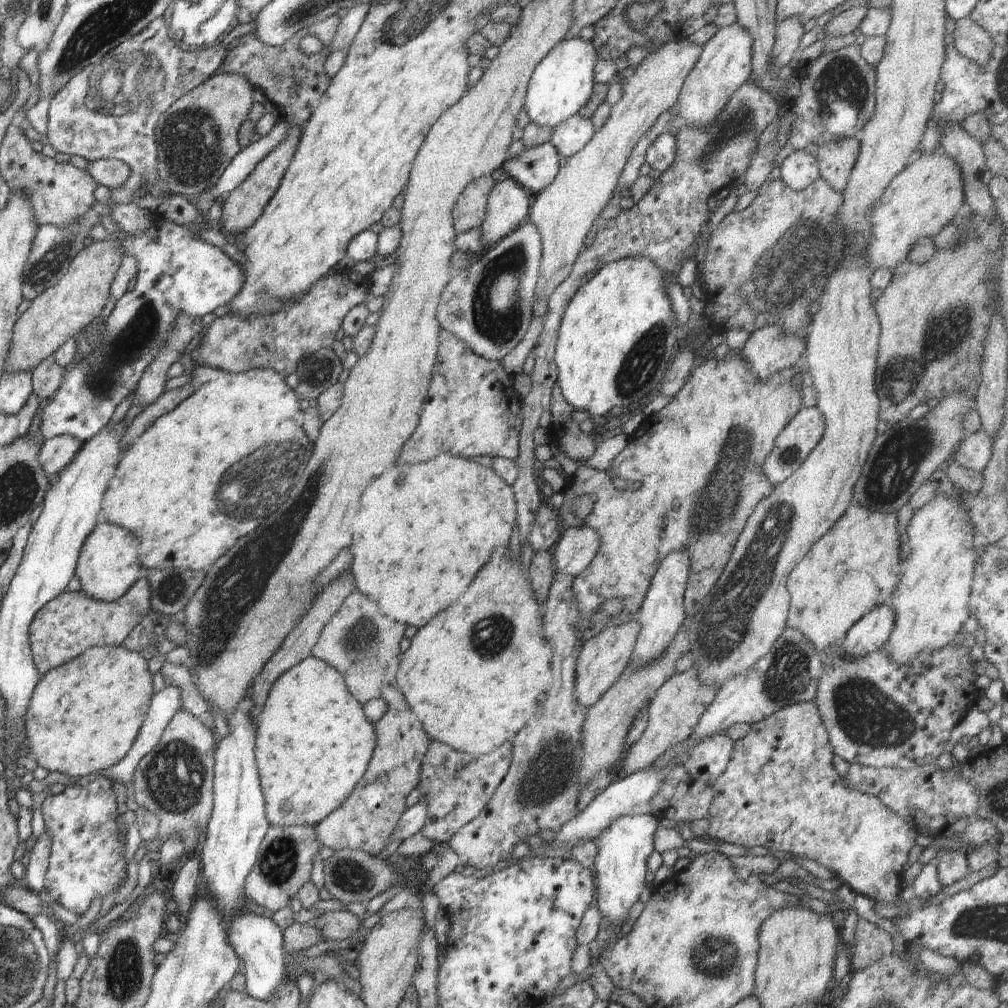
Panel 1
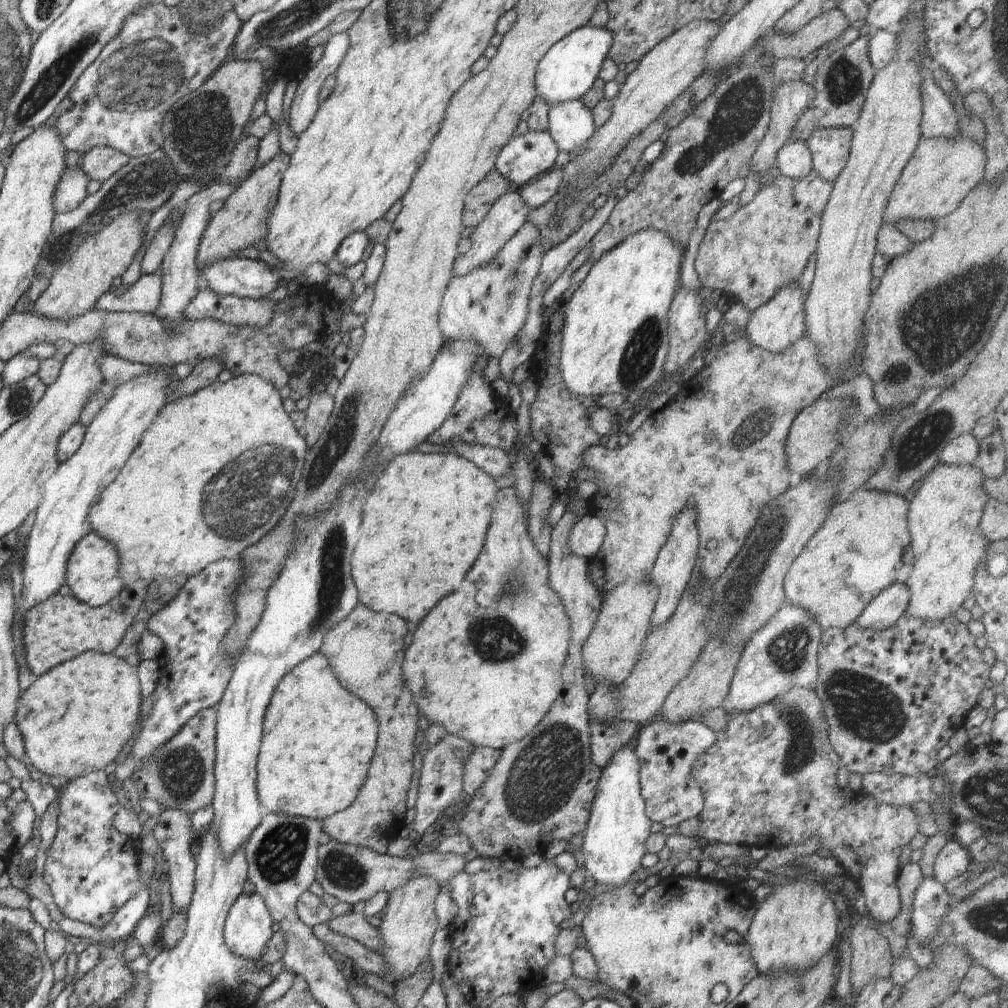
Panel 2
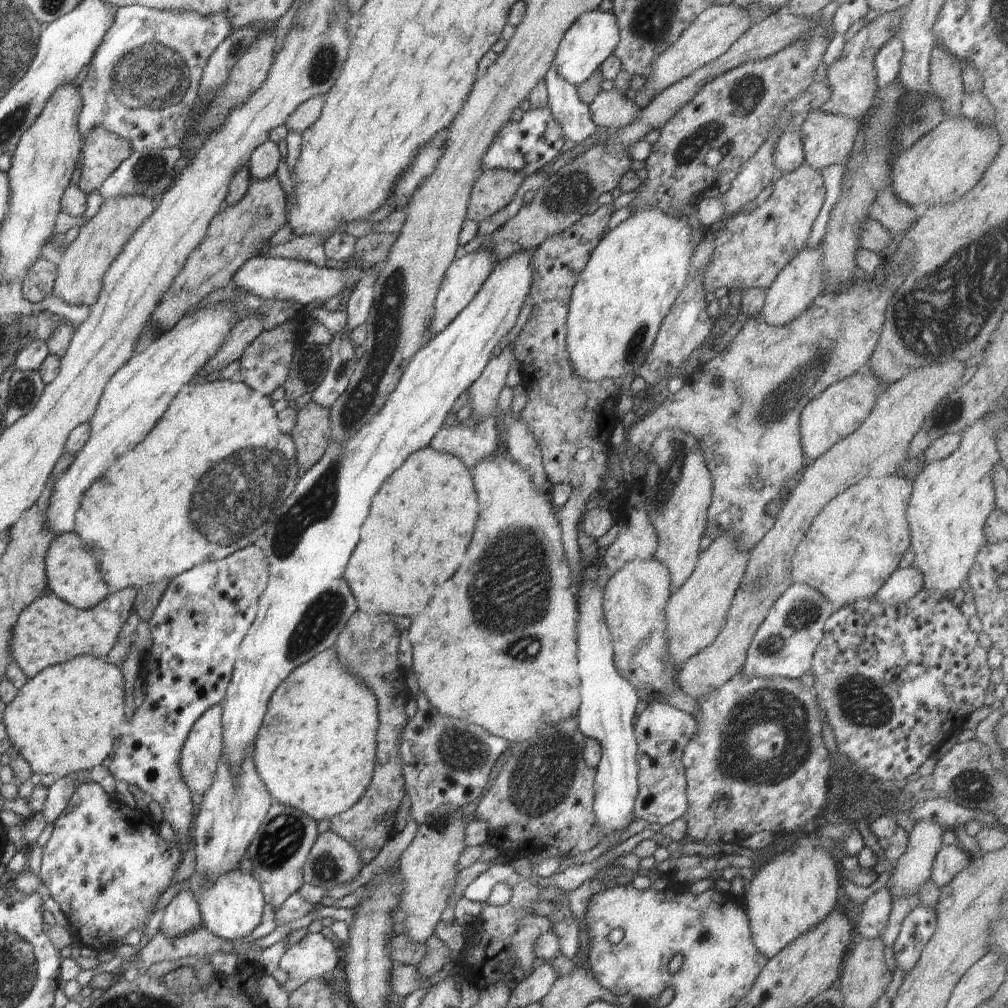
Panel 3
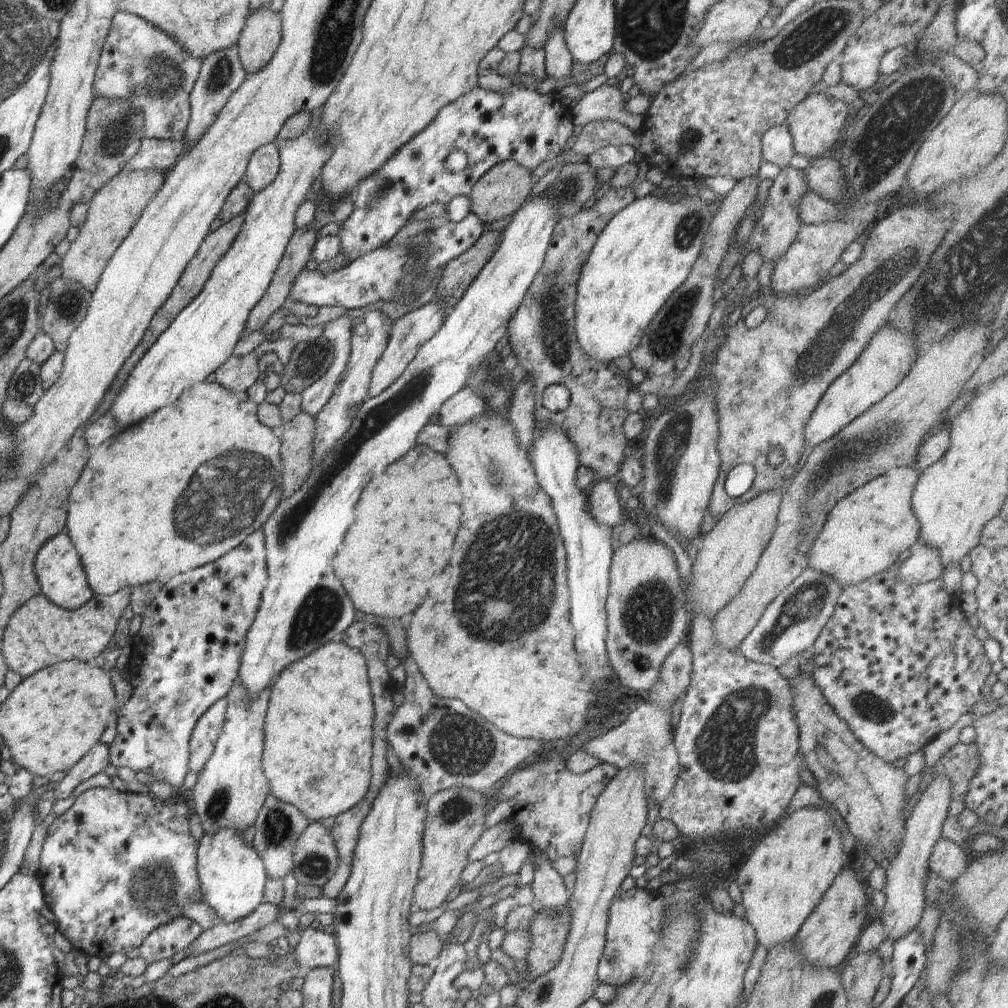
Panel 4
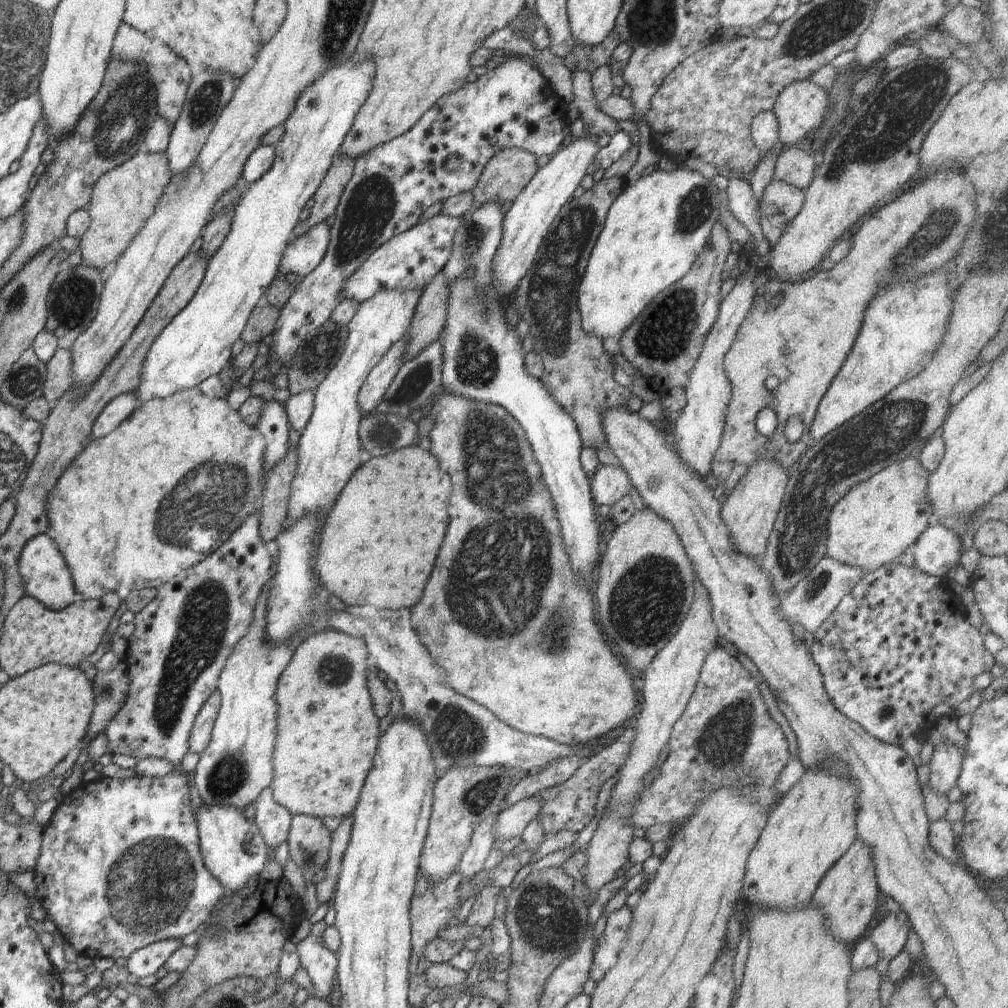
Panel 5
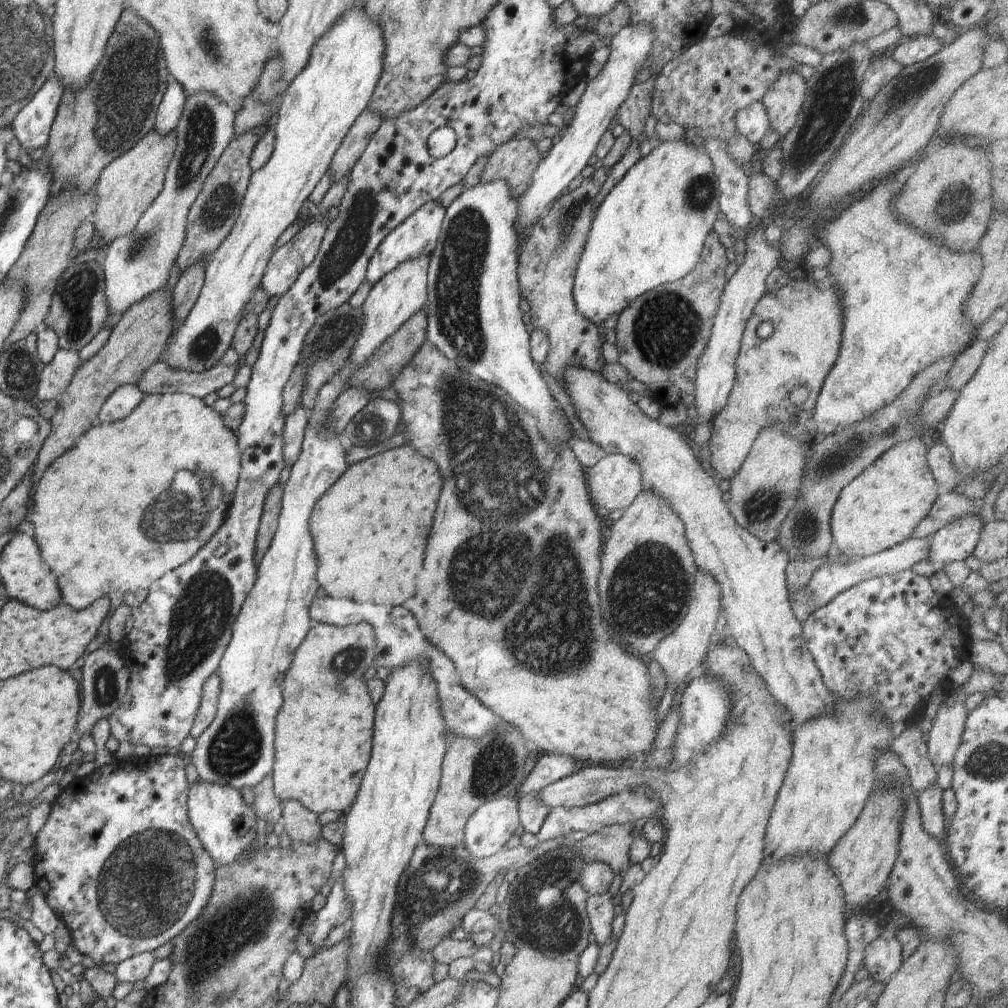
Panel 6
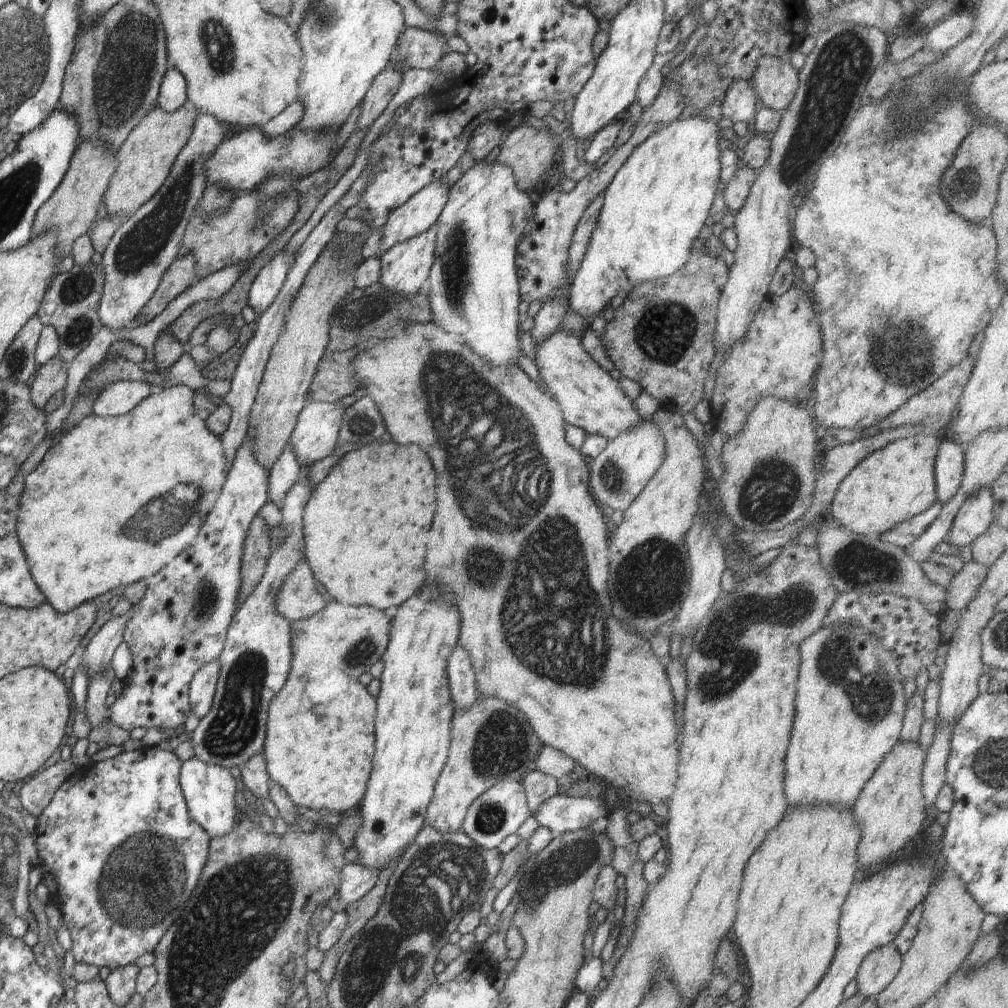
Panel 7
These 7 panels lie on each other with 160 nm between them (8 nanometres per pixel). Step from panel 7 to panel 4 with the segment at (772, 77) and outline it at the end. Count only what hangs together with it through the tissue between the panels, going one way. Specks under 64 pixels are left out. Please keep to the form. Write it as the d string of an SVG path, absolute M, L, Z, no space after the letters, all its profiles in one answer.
M824 93L807 96L800 104L796 104L788 114L787 127L793 140L793 147L796 154L809 159L820 158L827 155L827 152L834 150L834 146L840 140L840 134L844 130L846 119L852 113L852 106L845 102L826 98Z

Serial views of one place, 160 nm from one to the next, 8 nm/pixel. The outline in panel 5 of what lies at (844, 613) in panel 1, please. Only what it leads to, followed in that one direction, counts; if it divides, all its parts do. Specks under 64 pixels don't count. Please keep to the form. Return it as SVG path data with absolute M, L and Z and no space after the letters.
M913 455L893 462L870 480L854 486L832 507L828 517L826 557L870 572L896 562L902 553L911 551L918 537L934 520L935 510L927 497L928 477L929 472Z

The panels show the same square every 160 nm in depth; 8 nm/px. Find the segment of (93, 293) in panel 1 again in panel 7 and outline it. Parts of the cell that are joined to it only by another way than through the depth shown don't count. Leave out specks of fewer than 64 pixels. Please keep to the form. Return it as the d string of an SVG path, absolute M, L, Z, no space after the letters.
M156 107L150 110L144 116L144 120L130 132L124 144L116 152L118 166L102 199L110 218L112 215L120 216L127 221L150 198L154 198L154 194L162 188L164 180L168 178L178 154L188 142L196 116L198 112L190 112L184 107L178 108L172 114Z

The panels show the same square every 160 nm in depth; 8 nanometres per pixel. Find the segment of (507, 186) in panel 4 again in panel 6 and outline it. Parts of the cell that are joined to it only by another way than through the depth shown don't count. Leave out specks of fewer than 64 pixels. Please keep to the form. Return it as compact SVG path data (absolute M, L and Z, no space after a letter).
M531 138L510 139L497 146L487 158L482 182L505 180L514 198L521 197L529 187L542 156Z

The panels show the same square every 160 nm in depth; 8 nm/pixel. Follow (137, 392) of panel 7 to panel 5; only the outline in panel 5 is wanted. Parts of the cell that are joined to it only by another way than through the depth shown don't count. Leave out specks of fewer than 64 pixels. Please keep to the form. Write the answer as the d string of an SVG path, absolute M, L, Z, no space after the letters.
M127 392L111 400L94 421L92 439L102 438L110 434L119 424L122 424L138 408L140 402L137 394Z

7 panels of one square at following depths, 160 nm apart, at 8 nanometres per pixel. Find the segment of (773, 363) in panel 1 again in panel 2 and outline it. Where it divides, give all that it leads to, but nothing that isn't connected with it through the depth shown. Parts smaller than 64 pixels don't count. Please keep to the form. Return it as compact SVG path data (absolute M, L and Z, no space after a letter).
M794 282L786 284L786 288L780 288L772 300L768 300L766 304L762 304L760 308L751 312L747 328L743 333L750 340L750 344L766 352L780 354L782 350L796 344L796 340L800 340L806 334L804 304L804 292L799 284L794 284Z

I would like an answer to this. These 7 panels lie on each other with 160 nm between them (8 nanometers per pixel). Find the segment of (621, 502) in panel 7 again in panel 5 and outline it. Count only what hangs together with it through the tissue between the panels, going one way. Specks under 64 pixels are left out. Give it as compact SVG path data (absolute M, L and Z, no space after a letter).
M600 464L590 477L589 487L596 506L606 504L613 507L624 497L630 496L633 484L624 469L615 465Z

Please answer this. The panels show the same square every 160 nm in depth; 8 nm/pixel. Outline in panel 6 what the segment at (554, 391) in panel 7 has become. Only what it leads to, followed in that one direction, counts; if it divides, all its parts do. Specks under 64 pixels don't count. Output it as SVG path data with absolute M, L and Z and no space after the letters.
M578 365L565 368L563 387L570 396L578 420L588 432L588 440L600 445L607 454L620 453L637 460L641 466L643 489L657 492L681 516L697 568L710 573L720 585L721 608L724 608L728 636L749 656L754 670L762 677L770 694L787 708L792 725L797 727L813 716L829 713L834 696L824 684L814 657L806 646L803 623L796 618L789 601L785 576L789 556L786 549L776 540L759 539L742 528L729 513L726 497L718 487L718 479L704 470L680 433L646 416L637 403L628 398L627 390L609 382L602 374Z

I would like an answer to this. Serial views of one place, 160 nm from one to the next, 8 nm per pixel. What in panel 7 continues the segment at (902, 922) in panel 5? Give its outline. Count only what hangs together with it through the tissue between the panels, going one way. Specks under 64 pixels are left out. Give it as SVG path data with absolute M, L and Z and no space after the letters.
M891 943L870 952L856 976L857 994L875 997L883 992L900 972L903 956Z

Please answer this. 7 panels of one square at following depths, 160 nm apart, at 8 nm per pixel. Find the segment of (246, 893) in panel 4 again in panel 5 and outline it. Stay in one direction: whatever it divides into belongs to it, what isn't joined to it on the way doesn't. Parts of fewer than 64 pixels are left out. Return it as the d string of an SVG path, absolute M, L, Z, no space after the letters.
M202 804L195 812L196 826L203 863L226 891L240 891L244 884L258 876L268 858L268 845L260 834L255 821L247 821L240 809L234 805Z

